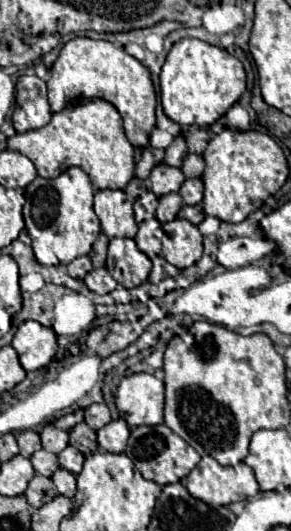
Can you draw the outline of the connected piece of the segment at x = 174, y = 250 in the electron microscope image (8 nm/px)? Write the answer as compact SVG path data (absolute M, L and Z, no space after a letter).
M182 218L162 224L162 256L176 268L184 270L196 264L202 256L202 234L198 228Z

